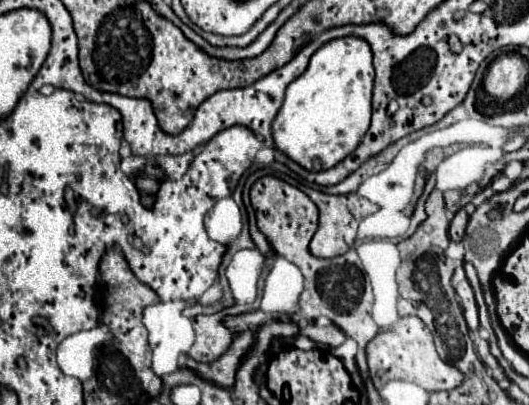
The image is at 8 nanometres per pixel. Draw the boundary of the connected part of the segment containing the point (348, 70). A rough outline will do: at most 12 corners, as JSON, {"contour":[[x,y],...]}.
{"contour":[[361,37],[319,47],[273,121],[279,151],[331,169],[371,121]]}

